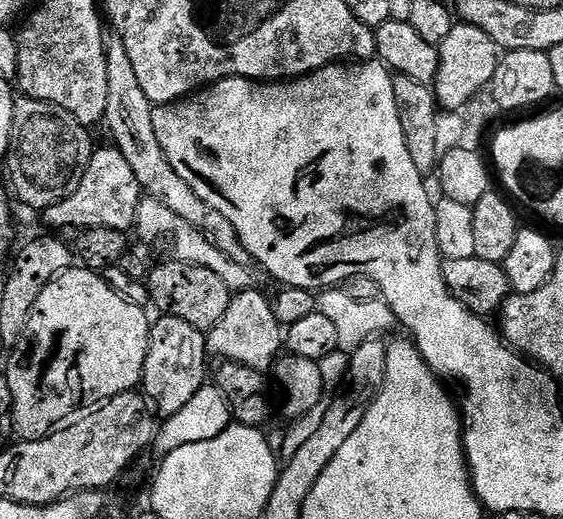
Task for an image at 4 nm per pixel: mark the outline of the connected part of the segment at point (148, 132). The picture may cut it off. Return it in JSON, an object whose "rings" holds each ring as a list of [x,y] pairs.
{"rings":[[[112,38],[106,44],[108,50],[108,65],[106,66],[106,82],[108,83],[108,97],[106,98],[106,114],[103,123],[108,124],[108,132],[112,135],[111,143],[120,151],[122,158],[130,162],[130,170],[134,170],[134,178],[138,178],[141,189],[151,199],[162,202],[182,222],[190,222],[194,230],[198,230],[212,244],[218,246],[218,250],[225,252],[230,259],[240,264],[251,265],[253,258],[248,253],[248,248],[242,246],[234,226],[214,210],[214,206],[202,202],[198,194],[182,178],[178,178],[178,170],[170,166],[170,158],[162,150],[158,142],[158,134],[154,130],[154,118],[152,117],[152,105],[142,94],[142,86],[138,86],[138,77],[134,74],[134,65],[130,62],[130,54],[126,54],[126,46],[119,38]]]}

